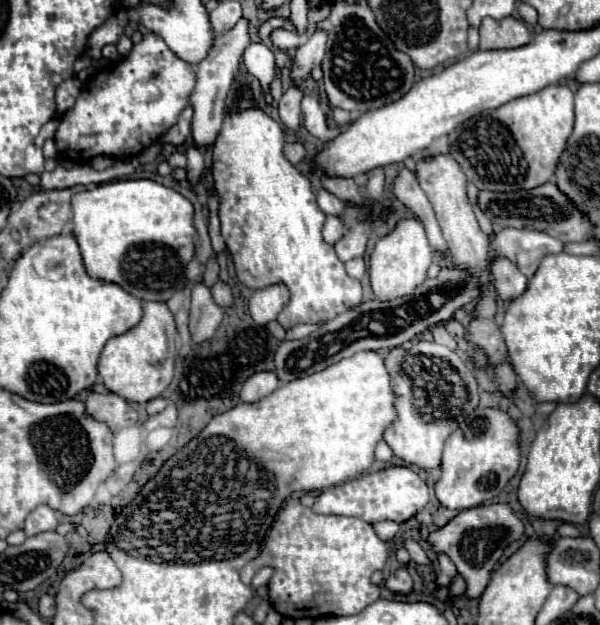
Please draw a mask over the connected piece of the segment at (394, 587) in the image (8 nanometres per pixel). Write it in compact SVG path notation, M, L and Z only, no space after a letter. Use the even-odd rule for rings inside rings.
M403 567L403 569L397 569L395 573L391 573L387 579L385 579L385 587L389 591L395 591L399 595L409 595L413 591L413 579L409 575L409 571Z

